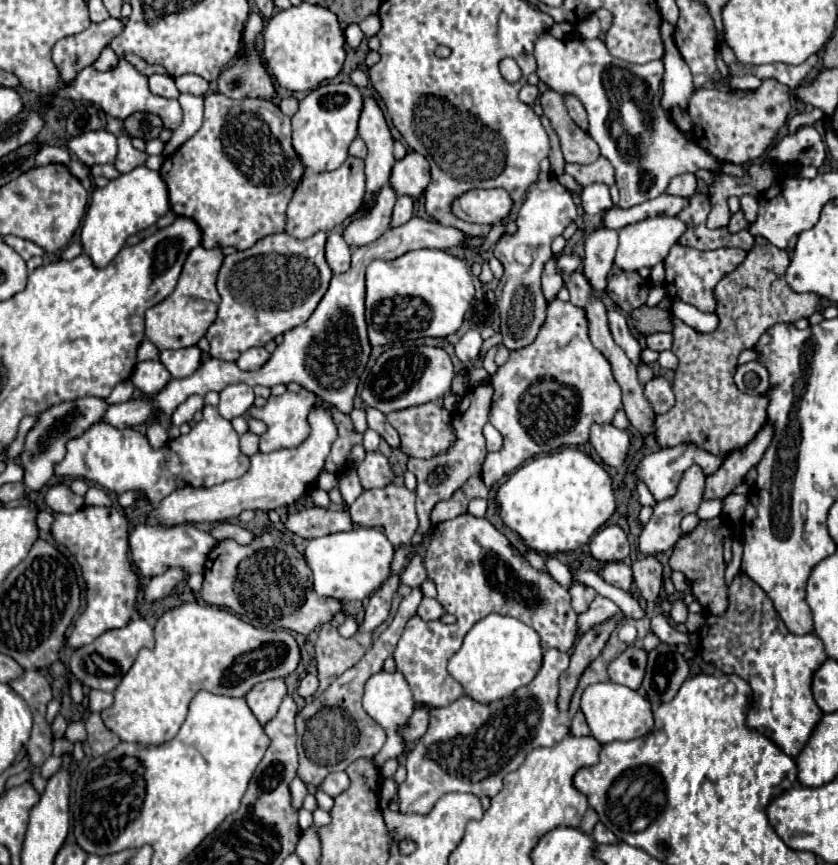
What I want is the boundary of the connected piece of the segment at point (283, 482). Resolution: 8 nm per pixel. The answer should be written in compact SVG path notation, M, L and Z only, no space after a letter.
M316 406L308 416L311 433L306 442L302 442L296 448L284 448L270 454L254 454L250 458L250 468L244 476L228 480L218 486L184 486L180 490L174 490L170 496L166 496L158 508L154 508L152 516L156 522L164 524L184 524L184 522L224 522L238 518L244 510L272 510L280 506L288 506L296 502L306 488L314 482L314 478L320 474L326 456L330 454L330 446L336 440L336 424L332 422L332 414L326 408Z

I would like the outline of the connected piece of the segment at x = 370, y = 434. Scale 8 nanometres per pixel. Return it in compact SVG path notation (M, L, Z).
M368 428L368 430L364 432L364 442L362 442L364 450L366 450L366 452L376 452L376 450L378 450L378 444L380 444L380 434Z

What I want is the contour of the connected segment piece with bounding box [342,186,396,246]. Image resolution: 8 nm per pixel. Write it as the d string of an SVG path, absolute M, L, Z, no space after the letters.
M384 186L372 210L364 214L362 218L354 220L346 230L344 230L344 240L348 246L364 246L374 240L378 240L388 228L390 228L390 218L392 218L392 208L396 202L396 194L390 186Z

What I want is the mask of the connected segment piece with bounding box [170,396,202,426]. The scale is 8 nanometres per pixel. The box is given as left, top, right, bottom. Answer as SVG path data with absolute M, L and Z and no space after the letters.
M200 396L188 398L186 402L182 402L182 404L176 408L176 412L174 412L172 418L170 418L170 424L172 424L172 426L182 426L184 422L190 422L192 416L194 416L194 412L200 410L200 408L202 408L202 398L200 398Z

